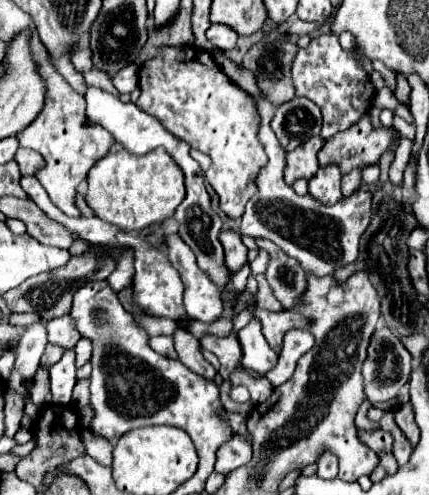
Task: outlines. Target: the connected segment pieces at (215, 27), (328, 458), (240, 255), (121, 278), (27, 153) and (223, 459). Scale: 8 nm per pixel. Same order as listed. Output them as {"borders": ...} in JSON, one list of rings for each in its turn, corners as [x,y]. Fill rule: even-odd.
{"borders":[[[[211,24],[207,30],[207,40],[217,46],[219,50],[231,50],[237,42],[237,34],[231,32],[231,28],[223,26],[223,24]]],[[[323,452],[317,460],[317,476],[319,478],[335,478],[337,476],[337,460],[331,456],[331,452]]],[[[223,230],[219,234],[219,240],[225,248],[225,266],[235,274],[247,262],[247,248],[235,230]]],[[[127,252],[127,254],[121,258],[121,266],[115,268],[115,272],[107,278],[107,282],[111,284],[111,288],[113,288],[115,292],[121,292],[123,288],[131,286],[133,274],[135,274],[135,270],[133,270],[133,254]]],[[[19,148],[15,154],[15,160],[19,164],[21,176],[35,176],[35,172],[43,168],[43,158],[35,150],[29,150],[29,148]]],[[[233,436],[231,442],[225,442],[217,452],[215,472],[225,476],[227,472],[241,468],[243,464],[249,464],[249,460],[251,460],[251,444],[239,436]]]]}

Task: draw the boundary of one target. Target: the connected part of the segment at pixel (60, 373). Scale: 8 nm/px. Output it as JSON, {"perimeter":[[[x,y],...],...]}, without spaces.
{"perimeter":[[[65,350],[63,358],[51,366],[51,394],[53,404],[69,404],[71,402],[71,390],[77,380],[77,366],[75,366],[75,350]]]}

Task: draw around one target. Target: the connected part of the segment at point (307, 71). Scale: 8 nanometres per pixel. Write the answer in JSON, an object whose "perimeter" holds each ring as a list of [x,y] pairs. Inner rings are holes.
{"perimeter":[[[323,34],[313,38],[307,48],[301,48],[293,60],[291,74],[297,96],[305,96],[321,108],[323,114],[321,136],[325,140],[353,126],[371,108],[371,96],[375,88],[365,70],[361,68],[357,56],[359,52],[357,54],[345,52],[339,46],[335,34]]]}

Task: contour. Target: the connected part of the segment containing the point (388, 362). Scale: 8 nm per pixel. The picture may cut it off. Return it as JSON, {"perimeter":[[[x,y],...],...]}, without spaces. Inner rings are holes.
{"perimeter":[[[379,326],[369,342],[367,348],[367,358],[363,362],[363,390],[365,390],[365,400],[371,404],[381,402],[381,400],[391,400],[399,394],[399,390],[409,382],[411,376],[411,354],[403,346],[401,338],[395,336],[387,326]]]}

